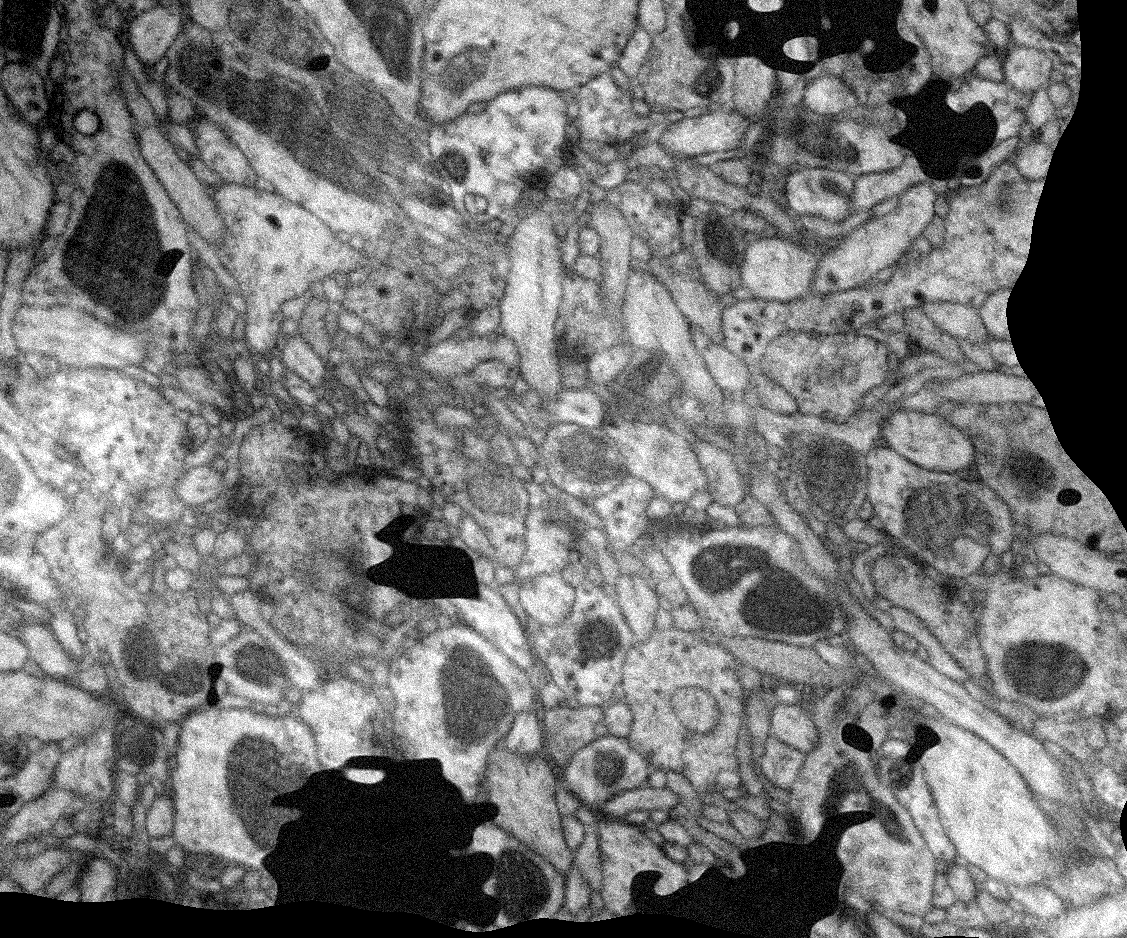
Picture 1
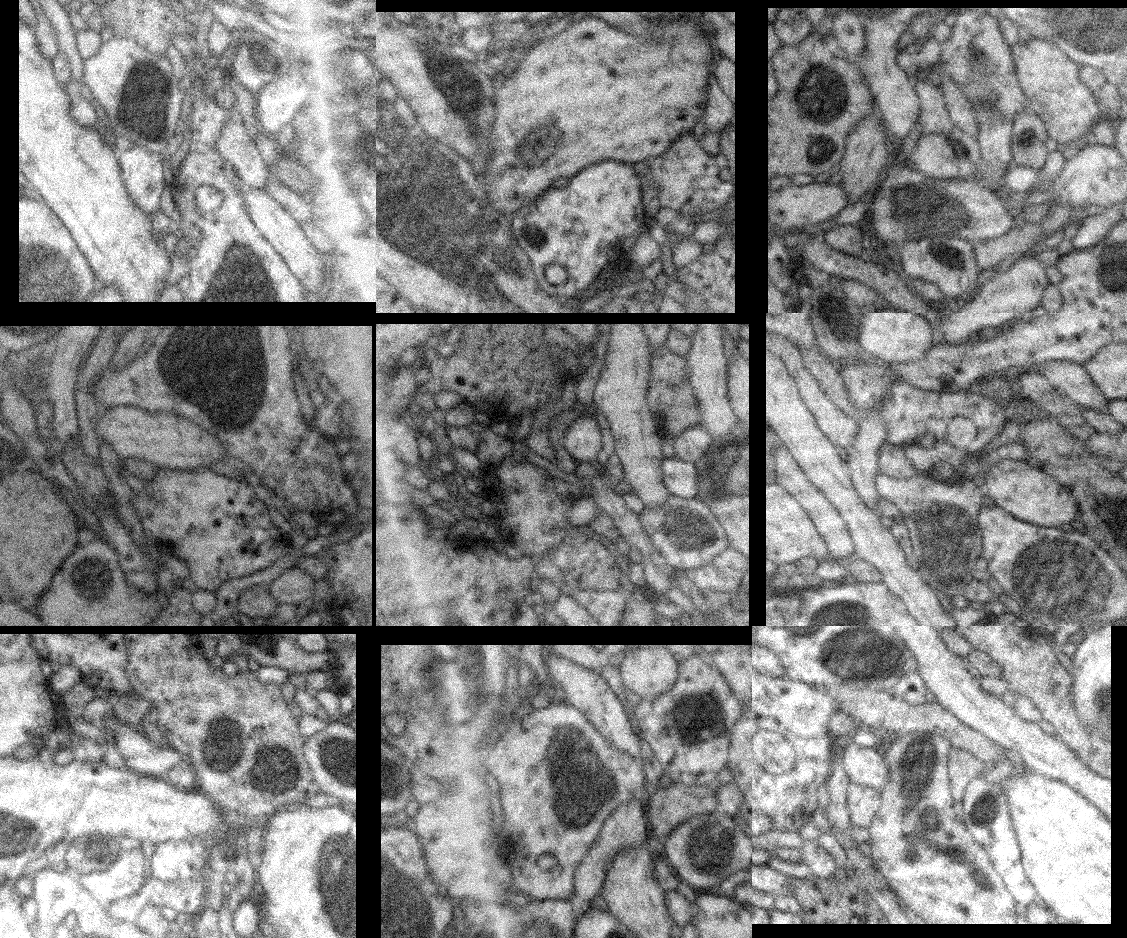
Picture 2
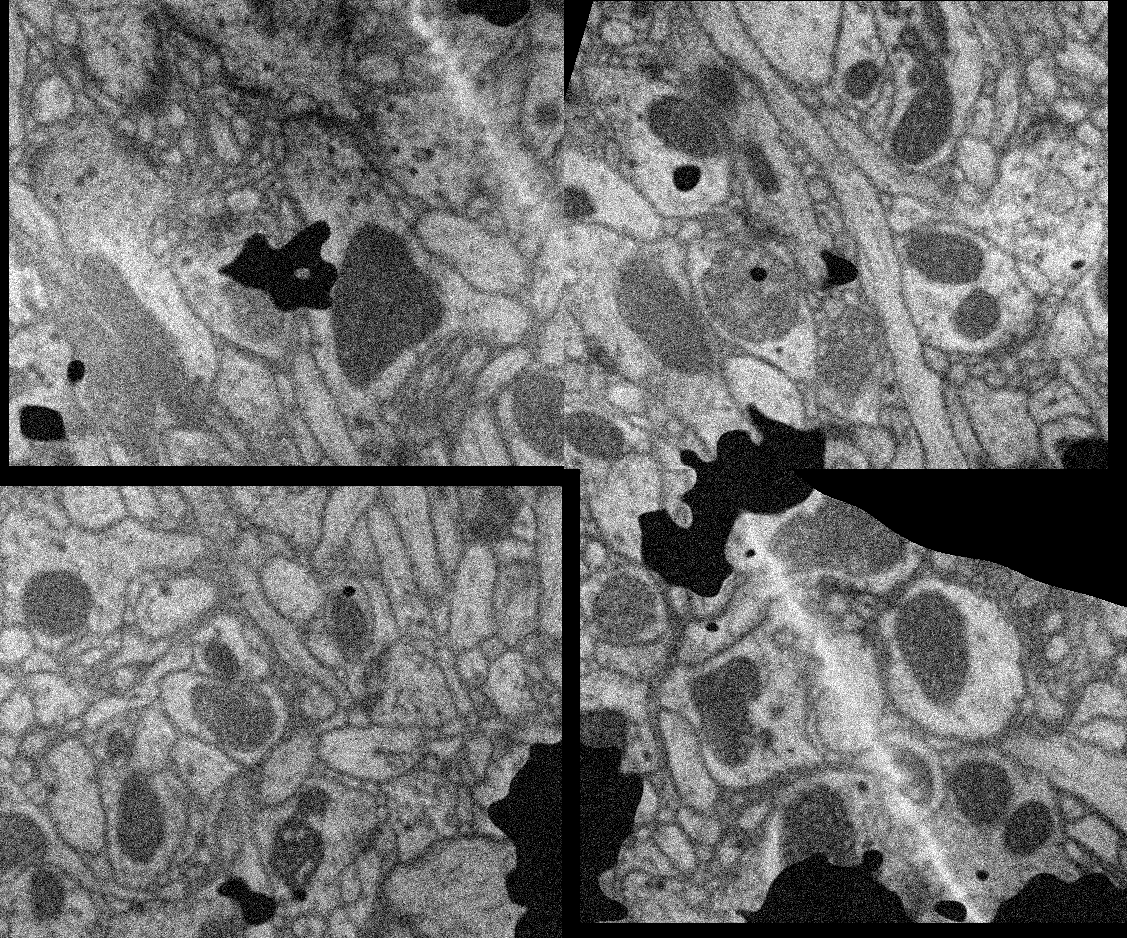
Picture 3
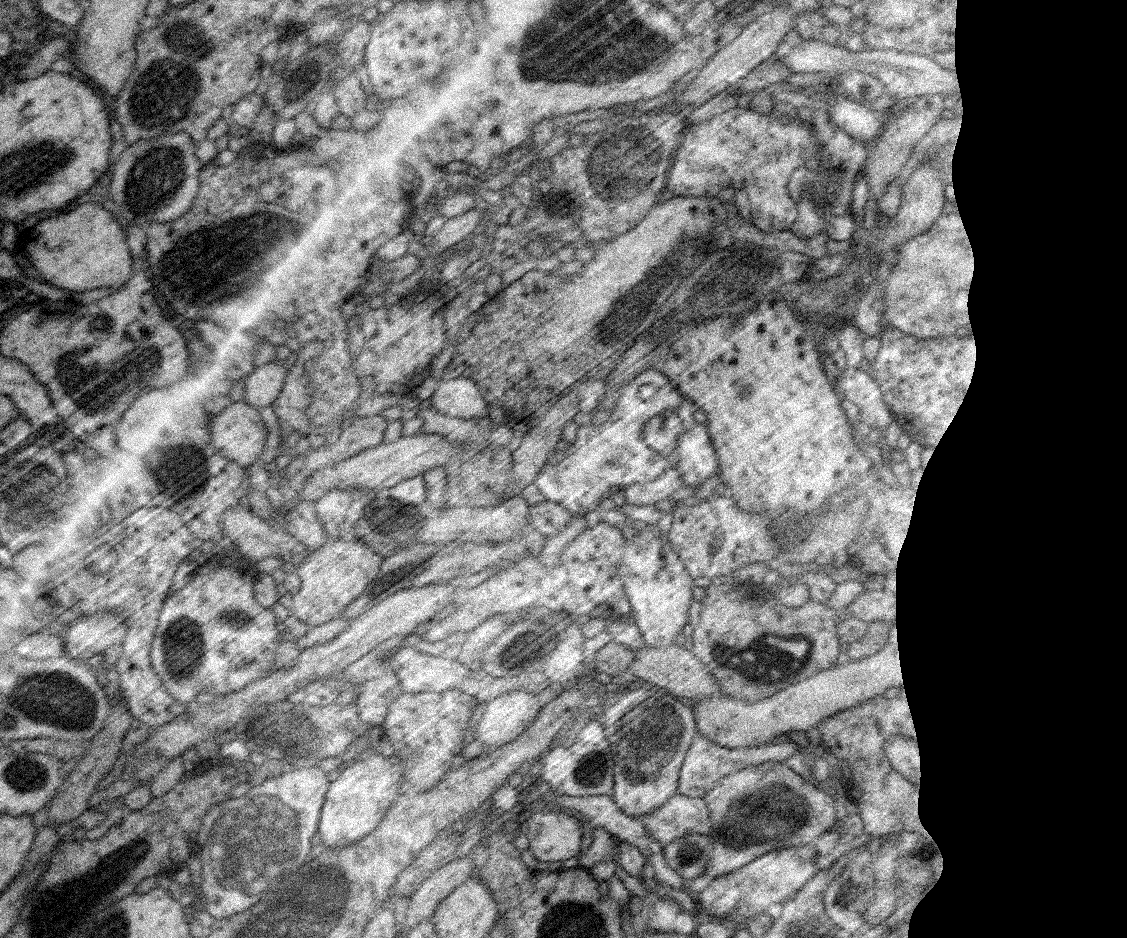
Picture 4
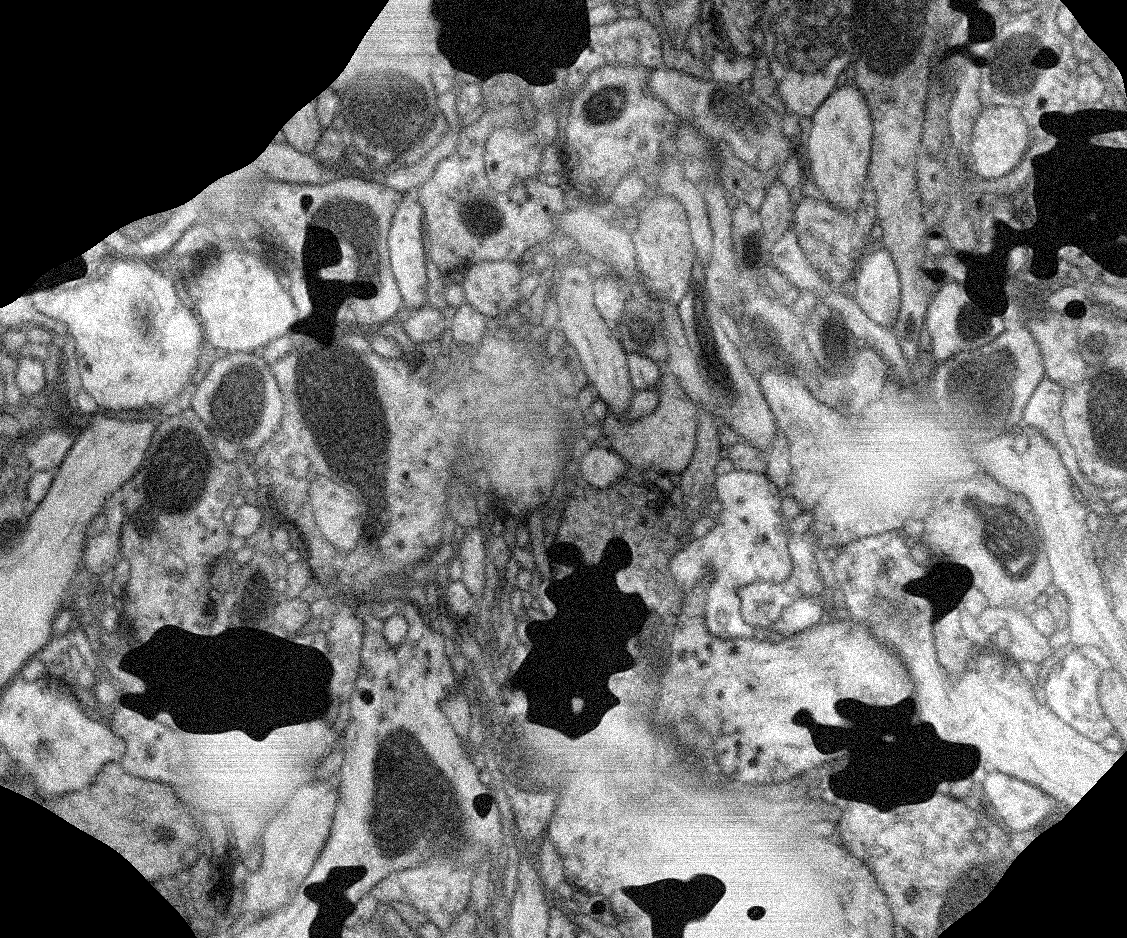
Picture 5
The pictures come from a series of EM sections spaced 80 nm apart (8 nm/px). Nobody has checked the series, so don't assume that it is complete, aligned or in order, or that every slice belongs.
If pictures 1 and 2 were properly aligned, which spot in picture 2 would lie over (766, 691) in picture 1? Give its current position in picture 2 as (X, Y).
(847, 736)

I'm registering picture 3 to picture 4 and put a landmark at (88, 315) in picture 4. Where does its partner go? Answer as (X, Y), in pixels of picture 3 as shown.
(789, 698)

